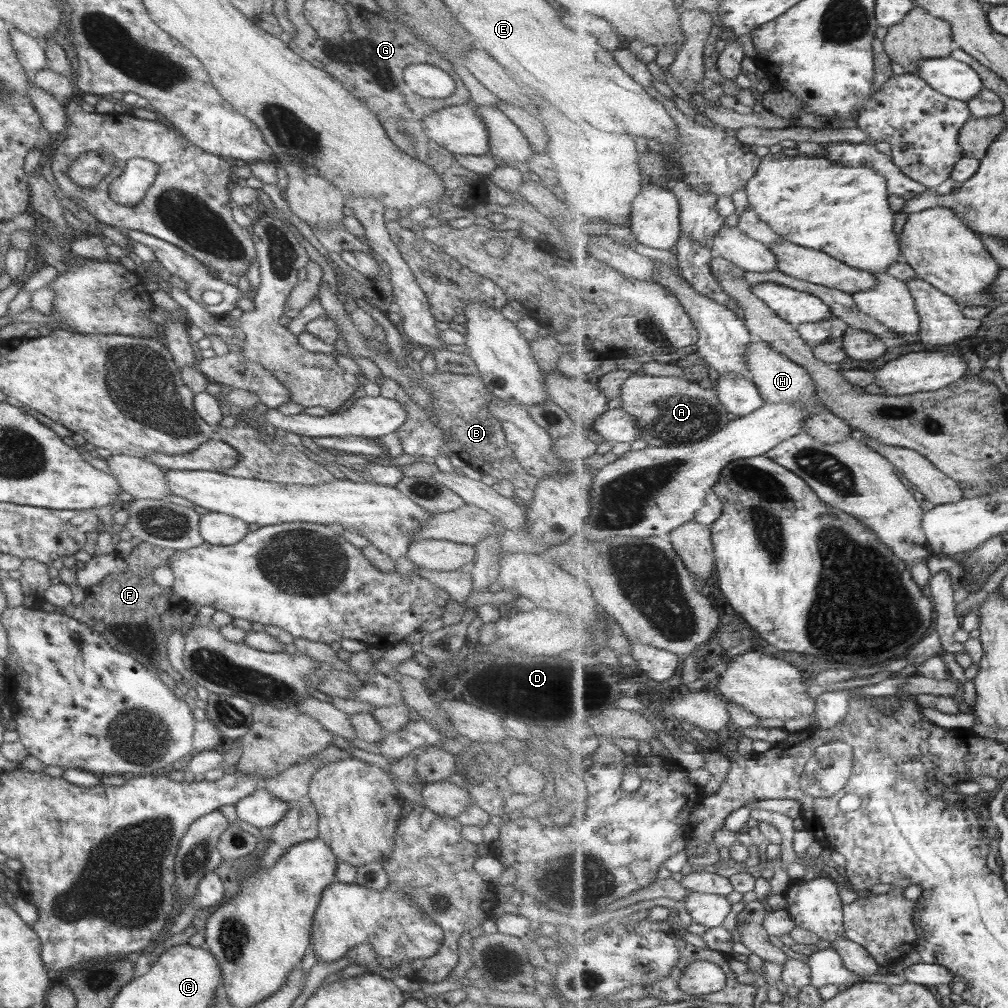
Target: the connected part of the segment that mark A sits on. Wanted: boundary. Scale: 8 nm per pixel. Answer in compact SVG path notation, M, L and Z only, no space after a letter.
M638 371L627 378L626 383L621 387L620 397L623 401L622 408L637 419L641 427L639 439L645 441L647 446L675 447L697 443L724 430L737 417L718 399L717 392L710 388L703 388L698 382L685 377L649 376Z

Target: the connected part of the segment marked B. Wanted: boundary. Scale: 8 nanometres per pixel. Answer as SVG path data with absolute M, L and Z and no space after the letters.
M365 337L363 340L371 350L375 351L377 356L391 360L395 364L395 368L399 370L399 374L403 374L403 378L409 378L413 384L426 390L432 396L432 406L430 406L430 412L427 413L426 410L422 410L421 406L417 406L407 396L406 390L395 381L383 376L371 380L373 384L379 386L380 395L383 398L400 402L407 411L407 418L393 432L395 438L398 438L400 442L403 454L423 456L427 464L434 464L434 458L441 452L455 454L459 460L463 460L467 466L481 475L485 474L485 476L492 476L498 481L507 480L510 482L514 493L512 498L521 505L526 505L531 500L538 479L527 474L513 458L511 448L507 447L505 441L503 426L490 415L488 410L488 404L496 399L483 386L481 378L476 373L463 375L434 372L427 375L421 372L420 376L416 376L407 366L403 367L395 362L388 346L371 341L371 339L365 339Z

